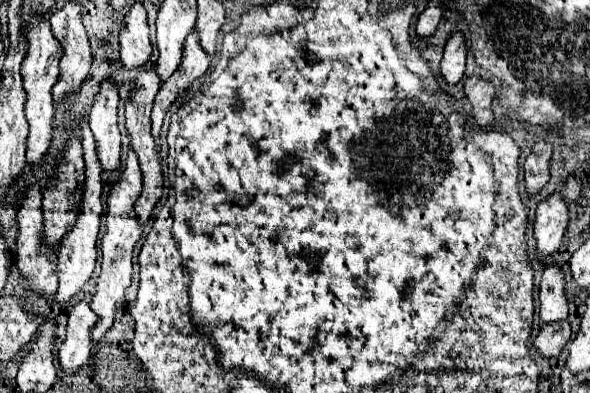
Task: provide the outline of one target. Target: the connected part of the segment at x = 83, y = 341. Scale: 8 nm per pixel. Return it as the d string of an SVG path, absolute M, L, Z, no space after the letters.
M79 300L69 310L67 336L59 348L59 364L65 372L77 372L91 354L93 338L91 330L97 324L97 314L91 310L87 300Z

